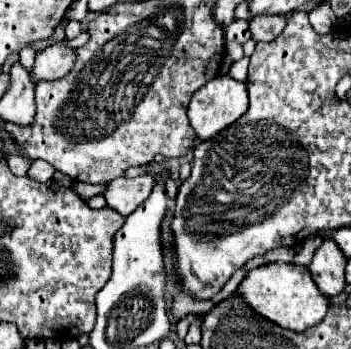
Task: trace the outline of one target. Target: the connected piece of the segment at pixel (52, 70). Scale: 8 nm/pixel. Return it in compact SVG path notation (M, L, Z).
M57 41L37 53L33 65L33 81L51 81L65 77L75 65L75 49L67 41Z

